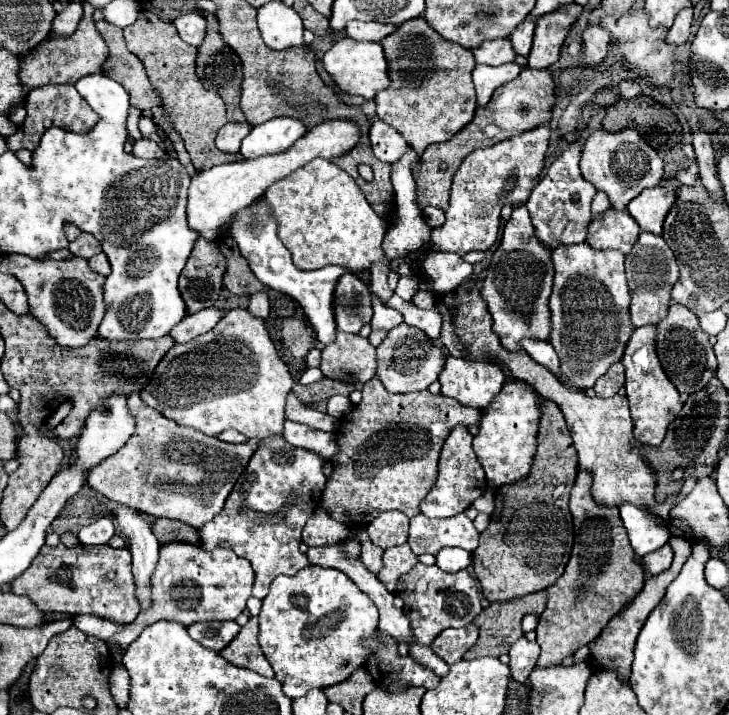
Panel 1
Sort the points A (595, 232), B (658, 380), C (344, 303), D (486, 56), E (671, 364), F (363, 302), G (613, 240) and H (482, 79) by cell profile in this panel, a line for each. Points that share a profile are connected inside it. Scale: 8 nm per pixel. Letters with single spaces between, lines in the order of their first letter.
A G
B
C F
D
E
H

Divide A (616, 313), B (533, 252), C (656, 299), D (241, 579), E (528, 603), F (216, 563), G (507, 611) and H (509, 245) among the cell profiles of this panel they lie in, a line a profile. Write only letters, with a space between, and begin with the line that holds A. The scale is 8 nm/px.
A
B H
C
D F
E G

